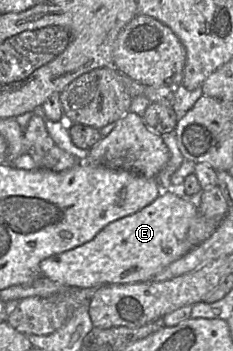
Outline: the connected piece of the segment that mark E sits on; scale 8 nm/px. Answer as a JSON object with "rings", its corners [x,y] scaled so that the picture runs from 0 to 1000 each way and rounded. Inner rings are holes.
{"rings":[[[730,527],[682,561],[592,604],[455,641],[395,684],[283,718],[193,735],[172,749],[189,789],[266,812],[335,821],[421,821],[446,812],[562,809],[648,801],[652,792],[738,746],[798,726],[824,707],[807,658],[850,615],[837,567],[794,561]]]}

